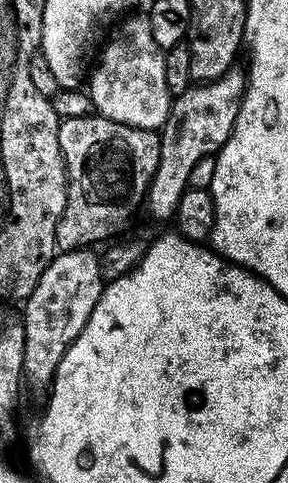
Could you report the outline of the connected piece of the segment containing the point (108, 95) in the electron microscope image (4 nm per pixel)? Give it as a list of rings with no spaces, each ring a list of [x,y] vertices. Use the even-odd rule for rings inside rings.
[[[147,16],[131,17],[119,22],[120,34],[99,50],[100,62],[97,65],[95,62],[87,78],[86,92],[99,116],[126,123],[130,127],[159,131],[168,121],[174,100],[166,87],[165,50],[154,43]]]

